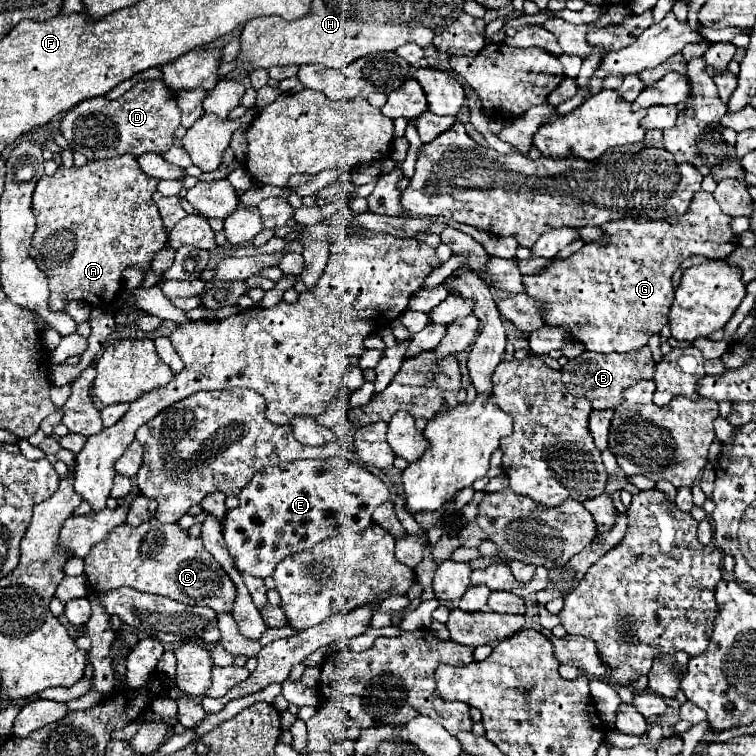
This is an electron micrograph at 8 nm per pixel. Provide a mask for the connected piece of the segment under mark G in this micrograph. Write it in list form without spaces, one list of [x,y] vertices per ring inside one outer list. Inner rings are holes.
[[[699,192],[691,200],[691,206],[685,214],[685,220],[667,222],[635,222],[635,220],[619,220],[611,224],[600,226],[605,230],[605,243],[589,242],[583,244],[581,250],[571,254],[565,260],[551,260],[551,264],[533,276],[523,276],[523,284],[527,286],[527,294],[541,304],[543,322],[549,326],[559,326],[567,330],[567,334],[581,342],[585,350],[593,352],[631,352],[639,350],[647,344],[653,334],[659,334],[661,328],[667,324],[669,308],[673,302],[673,272],[681,266],[681,262],[689,256],[701,254],[713,260],[727,258],[735,246],[737,236],[729,228],[731,216],[717,212],[719,204],[715,202],[713,194]]]

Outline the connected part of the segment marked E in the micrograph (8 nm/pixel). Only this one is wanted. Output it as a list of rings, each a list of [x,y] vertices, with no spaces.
[[[343,456],[327,460],[297,460],[287,464],[287,470],[277,466],[265,466],[241,490],[239,506],[227,510],[221,522],[221,532],[237,570],[241,574],[251,574],[255,578],[267,578],[273,574],[279,560],[303,550],[313,550],[315,544],[319,544],[325,538],[331,538],[341,530],[363,532],[367,526],[371,526],[375,508],[387,500],[389,488],[375,474],[371,474],[359,464],[349,462]]]

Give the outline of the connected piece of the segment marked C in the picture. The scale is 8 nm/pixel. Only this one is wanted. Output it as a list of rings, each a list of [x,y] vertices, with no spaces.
[[[149,518],[141,526],[131,528],[123,522],[83,562],[87,582],[99,594],[131,586],[139,592],[161,594],[183,604],[207,606],[217,614],[229,614],[235,606],[237,590],[229,574],[211,558],[201,538],[189,536],[179,524],[163,524],[157,518]]]

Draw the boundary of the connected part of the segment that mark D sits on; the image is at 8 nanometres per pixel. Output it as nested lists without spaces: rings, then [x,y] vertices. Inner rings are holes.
[[[141,80],[117,100],[89,98],[71,108],[61,118],[61,134],[73,152],[81,152],[87,160],[117,158],[123,154],[141,156],[145,152],[163,154],[173,144],[173,132],[181,124],[177,98],[161,80]]]

